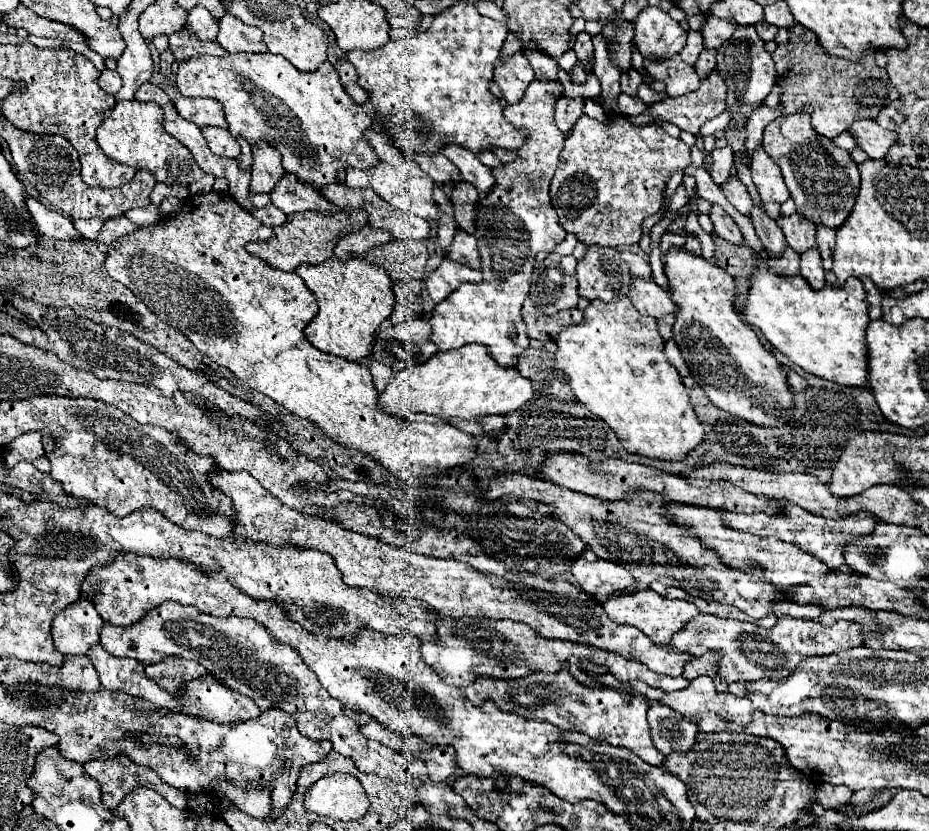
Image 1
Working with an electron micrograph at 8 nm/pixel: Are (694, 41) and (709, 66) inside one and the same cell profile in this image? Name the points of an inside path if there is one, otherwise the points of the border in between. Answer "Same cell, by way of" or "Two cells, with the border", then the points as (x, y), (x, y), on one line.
Two cells, with the border (694, 65), (697, 63), (697, 60), (699, 59), (699, 56), (701, 55), (701, 52), (704, 49)

